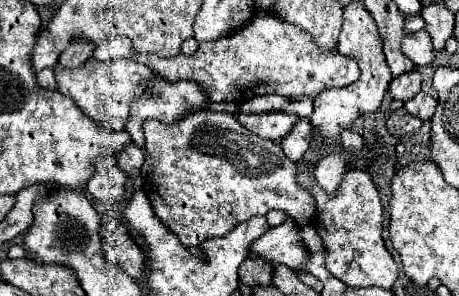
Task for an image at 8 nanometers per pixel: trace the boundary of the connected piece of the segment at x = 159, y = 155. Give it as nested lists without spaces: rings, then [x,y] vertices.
[[[195,111],[183,117],[179,123],[157,123],[149,119],[143,123],[147,151],[153,161],[153,175],[143,185],[155,215],[179,237],[185,247],[197,247],[203,239],[227,235],[239,223],[255,217],[267,215],[271,209],[281,209],[289,217],[295,217],[299,225],[307,225],[315,215],[315,199],[309,191],[303,191],[297,183],[297,163],[287,159],[279,143],[265,141],[239,125],[237,117],[231,113],[215,111]]]

